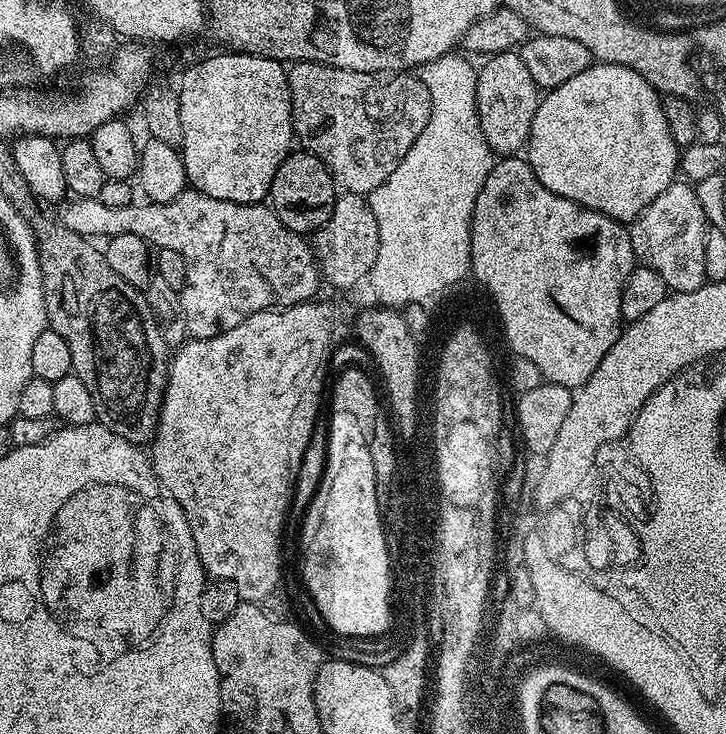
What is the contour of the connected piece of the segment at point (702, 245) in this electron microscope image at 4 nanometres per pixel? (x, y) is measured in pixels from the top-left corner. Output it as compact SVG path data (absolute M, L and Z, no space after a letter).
M673 182L630 224L637 261L653 268L672 292L693 292L706 282L706 234L710 221L704 217L704 204L695 190L691 183Z

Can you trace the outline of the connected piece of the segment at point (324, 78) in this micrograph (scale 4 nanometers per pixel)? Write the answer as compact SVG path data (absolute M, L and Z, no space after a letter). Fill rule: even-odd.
M301 60L287 69L288 93L292 99L292 130L299 147L314 154L326 166L333 180L343 191L357 192L367 197L402 162L406 150L414 146L418 134L430 122L430 90L416 74L392 74L381 78L375 72L342 70L329 64L315 64Z

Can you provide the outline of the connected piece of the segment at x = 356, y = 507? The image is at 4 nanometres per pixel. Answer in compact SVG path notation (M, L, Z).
M336 420L328 426L328 457L324 477L316 497L304 516L304 533L300 536L300 572L304 575L307 595L316 603L325 625L344 628L344 632L371 634L380 632L388 620L388 596L393 589L391 558L388 556L384 526L380 520L378 497L375 493L374 465L371 461L369 437L358 432L354 422Z

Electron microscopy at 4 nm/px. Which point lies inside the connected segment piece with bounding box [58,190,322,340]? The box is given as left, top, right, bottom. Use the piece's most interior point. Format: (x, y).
(240, 260)

